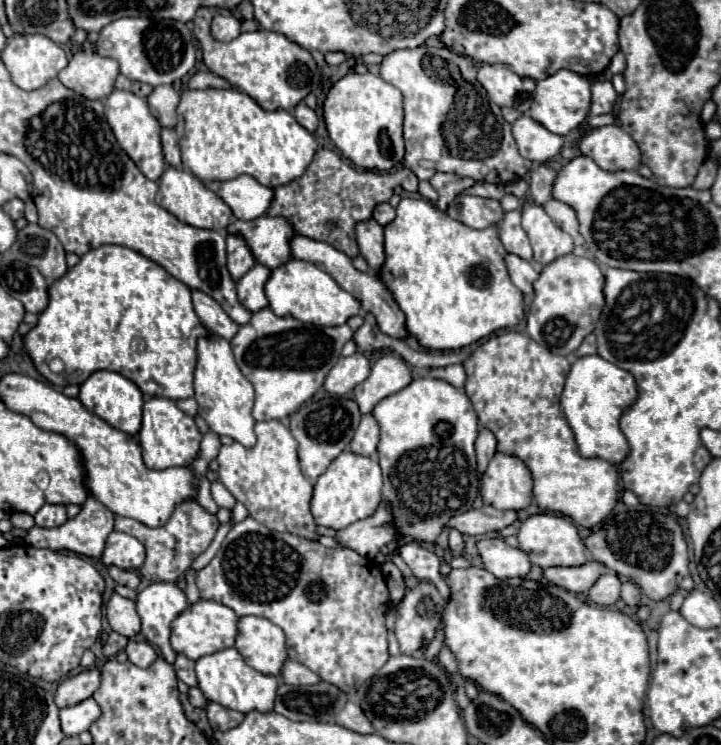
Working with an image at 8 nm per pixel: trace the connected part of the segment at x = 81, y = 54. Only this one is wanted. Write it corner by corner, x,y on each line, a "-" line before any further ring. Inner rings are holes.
76,48
68,66
58,74
58,80
84,98
104,100
114,90
118,74
118,62
112,58

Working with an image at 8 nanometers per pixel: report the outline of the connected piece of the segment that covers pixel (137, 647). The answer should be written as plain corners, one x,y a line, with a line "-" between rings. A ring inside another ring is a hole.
130,640
128,646
126,646
126,654
128,654
128,660
140,668
148,668
156,658
158,658
158,652
152,644
148,642
136,642
136,640

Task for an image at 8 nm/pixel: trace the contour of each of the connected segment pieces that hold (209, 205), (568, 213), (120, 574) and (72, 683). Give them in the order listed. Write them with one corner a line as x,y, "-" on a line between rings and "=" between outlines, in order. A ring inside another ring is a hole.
166,168
158,184
160,184
160,190
158,190
156,202
164,210
174,214
180,222
194,226
194,228
208,228
216,232
224,232
226,226
230,224
232,210
226,206
226,202
222,202
222,198
218,198
218,194
214,194
212,190
206,190
206,186
198,178
194,178
194,174
190,174
188,170
=
548,200
542,204
544,212
554,220
554,224
558,224
564,232
568,232
572,238
578,238
578,220
576,214
570,206
566,206
560,200
=
110,566
108,572
110,572
110,576
114,578
116,584
124,584
124,586
128,586
132,590
136,590
140,586
140,576
136,572
132,572
132,570
120,570
116,566
=
90,668
90,670
76,674
76,676
66,678
64,682
60,682
60,686
54,694
56,706
58,708
74,706
74,704
90,698
94,694
94,690
98,690
98,682
100,682
100,670
98,668

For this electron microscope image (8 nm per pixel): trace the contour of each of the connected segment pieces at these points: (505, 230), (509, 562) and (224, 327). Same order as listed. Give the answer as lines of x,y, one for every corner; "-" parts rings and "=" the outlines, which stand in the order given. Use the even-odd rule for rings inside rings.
512,210
512,212
506,212
502,222
498,224
498,236
500,236
500,242
504,244
506,252
512,252
520,258
526,258
526,260
532,260
532,248
530,248
530,240
524,232
524,228
520,226
520,210
=
484,538
476,542
484,568
496,578
524,578
530,572
530,560
520,548
508,546
502,538
=
192,290
192,304
194,304
194,312
198,314
200,322
208,330
212,330
214,334
218,334
218,336
222,336
226,340
230,340
236,334
238,324
232,322
224,314
224,310
220,308
220,304
212,296
208,296
202,290

